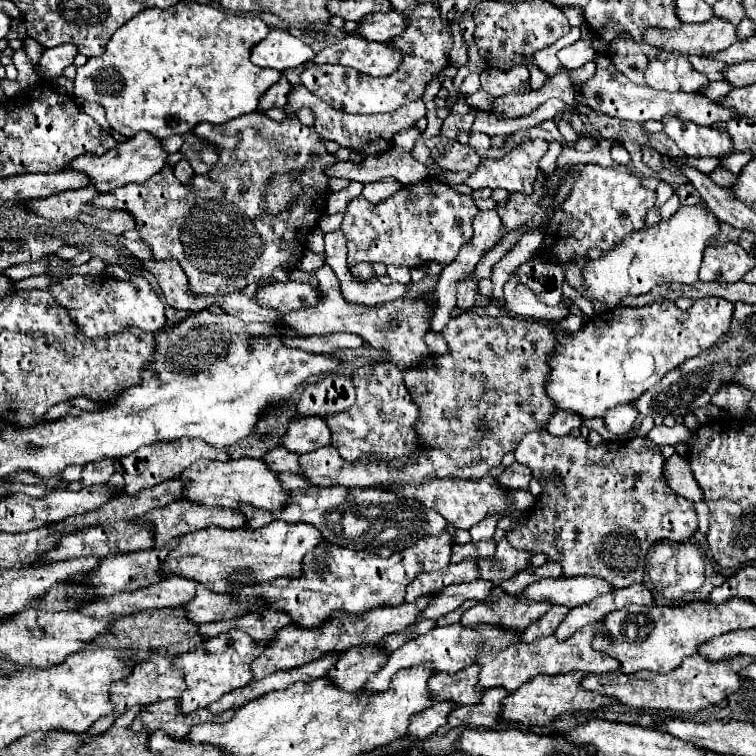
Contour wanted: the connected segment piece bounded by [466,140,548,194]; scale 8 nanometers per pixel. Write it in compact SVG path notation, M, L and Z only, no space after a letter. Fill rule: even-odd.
M528 140L500 160L482 160L466 183L473 190L490 187L532 194L536 166L546 150L546 140Z

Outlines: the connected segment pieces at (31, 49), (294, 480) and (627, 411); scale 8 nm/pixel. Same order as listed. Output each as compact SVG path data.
M26 38L26 40L24 40L24 50L26 50L26 54L30 56L30 60L32 60L32 62L36 62L36 60L40 60L38 56L40 56L40 52L42 52L44 48L42 48L36 40Z
M288 472L280 473L278 475L278 479L282 487L289 491L296 489L307 489L312 486L310 482L302 478L302 476Z
M620 404L604 414L604 426L612 434L624 434L634 424L634 418L636 418L636 408L632 408L632 404Z

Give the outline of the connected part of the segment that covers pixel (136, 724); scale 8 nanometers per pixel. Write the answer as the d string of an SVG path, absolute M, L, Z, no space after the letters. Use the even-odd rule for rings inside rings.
M164 700L156 704L148 704L140 710L140 714L132 720L130 728L134 732L156 732L162 730L170 738L182 738L190 732L190 728L198 722L194 716L180 716L176 708L176 700Z

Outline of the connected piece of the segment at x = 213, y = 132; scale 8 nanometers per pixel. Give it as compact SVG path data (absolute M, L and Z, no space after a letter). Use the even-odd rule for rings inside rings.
M256 112L238 116L236 120L228 120L224 124L200 122L196 124L194 134L198 134L206 142L216 144L218 162L208 174L196 174L192 176L192 180L182 184L174 178L172 168L166 166L144 184L126 184L124 188L116 188L108 194L98 194L90 200L90 204L106 210L118 208L132 214L140 240L152 248L154 258L164 260L166 256L174 256L176 260L180 260L180 266L184 268L194 292L238 292L244 286L254 284L262 276L270 276L274 268L282 266L286 272L292 272L306 250L304 242L310 226L317 225L321 219L314 218L314 214L319 216L326 213L324 208L328 176L324 174L324 168L334 164L336 160L326 152L320 136L314 132L314 128L302 126L296 116L288 116L282 124L278 124L268 116L260 116ZM289 171L298 171L301 174L299 178L303 188L300 197L292 202L288 210L280 214L266 214L262 209L262 202L268 181L278 172Z

